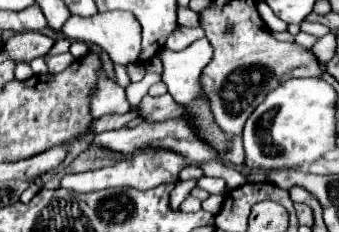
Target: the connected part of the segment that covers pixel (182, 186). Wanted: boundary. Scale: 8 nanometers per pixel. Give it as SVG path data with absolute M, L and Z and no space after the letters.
M180 180L170 196L172 208L178 208L182 204L182 200L192 192L192 188L196 188L196 184L198 184L198 180Z

